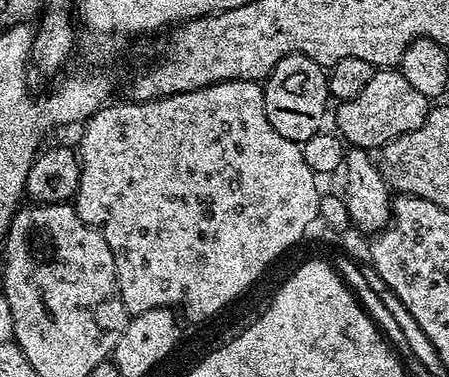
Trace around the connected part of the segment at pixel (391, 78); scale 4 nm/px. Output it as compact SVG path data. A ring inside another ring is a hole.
M379 68L376 69L373 80L369 80L369 85L358 96L334 107L334 129L348 147L375 152L397 140L397 136L405 136L405 132L421 128L427 119L428 109L429 99L414 90L402 72L395 68Z

